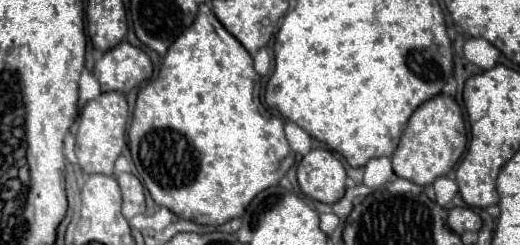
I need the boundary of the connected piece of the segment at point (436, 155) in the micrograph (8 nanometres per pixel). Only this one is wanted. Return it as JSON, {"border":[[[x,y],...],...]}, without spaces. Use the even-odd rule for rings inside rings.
{"border":[[[437,94],[435,98],[421,104],[409,118],[409,124],[399,140],[399,146],[391,156],[393,172],[399,178],[411,180],[419,186],[433,184],[433,180],[445,176],[459,162],[459,158],[465,152],[465,144],[467,144],[467,132],[461,108],[451,96]]]}

